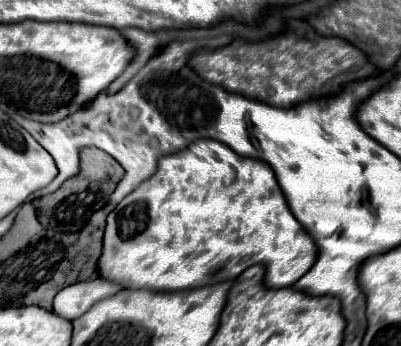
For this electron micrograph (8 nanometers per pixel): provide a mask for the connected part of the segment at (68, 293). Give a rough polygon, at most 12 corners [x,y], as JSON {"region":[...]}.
{"region":[[103,278],[77,282],[53,300],[53,312],[67,320],[119,292]]}

